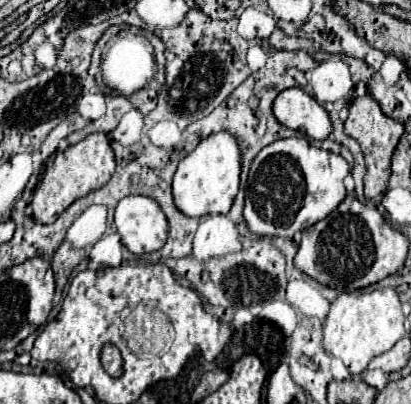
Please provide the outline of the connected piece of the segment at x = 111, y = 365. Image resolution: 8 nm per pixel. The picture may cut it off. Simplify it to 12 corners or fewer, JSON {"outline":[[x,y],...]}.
{"outline":[[105,345],[101,363],[107,374],[123,373],[121,353],[115,345]]}

